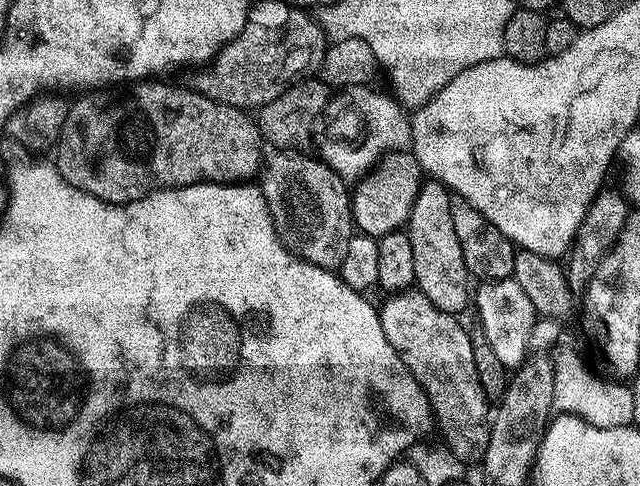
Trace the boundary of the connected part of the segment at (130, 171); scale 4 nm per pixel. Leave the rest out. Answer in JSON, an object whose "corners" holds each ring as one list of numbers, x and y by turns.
{"corners":[[132,82,122,90,100,90,95,94,84,94,81,100,72,100,68,109,68,117,60,131,60,138,54,145,54,163,56,168,78,190,88,192,94,198,98,198,107,204,130,204,133,200,141,200,143,196,149,196,152,192,159,192,162,188,185,188,191,184,242,184,252,182,261,175,262,165,266,160,266,152,262,147,262,137,257,121,252,120,247,111,242,108,231,108,229,104,219,104,217,100,211,100,200,92,188,88,175,88,172,84,156,84,160,82]]}

